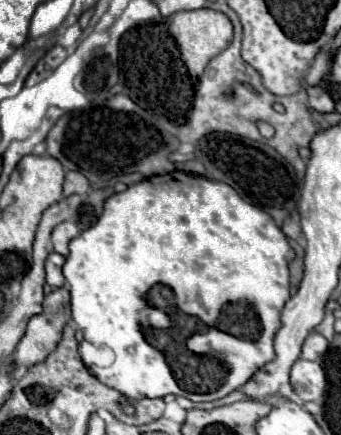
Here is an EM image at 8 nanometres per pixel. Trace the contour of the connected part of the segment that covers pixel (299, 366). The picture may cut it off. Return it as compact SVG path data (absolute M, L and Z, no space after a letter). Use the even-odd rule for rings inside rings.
M297 359L291 367L291 387L301 401L317 401L325 393L325 371L319 363Z

